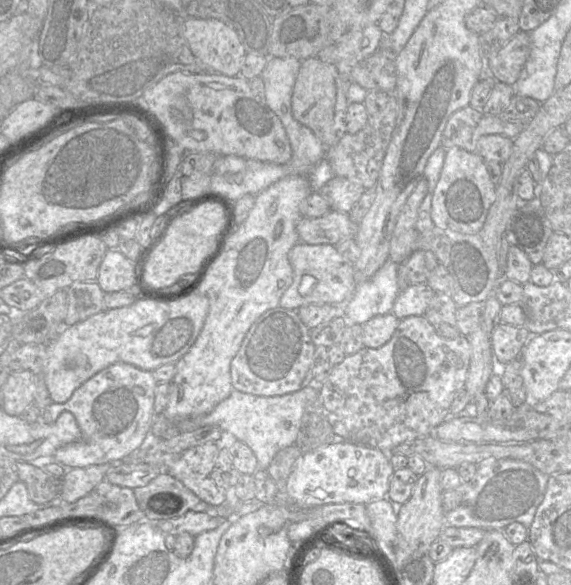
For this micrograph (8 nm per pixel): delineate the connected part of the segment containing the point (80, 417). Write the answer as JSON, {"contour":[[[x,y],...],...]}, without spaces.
{"contour":[[[119,362],[84,382],[65,403],[50,404],[42,412],[43,422],[52,424],[63,411],[69,411],[75,416],[82,433],[79,441],[58,448],[54,460],[65,467],[83,468],[118,461],[130,455],[151,433],[157,384],[153,371]]]}

